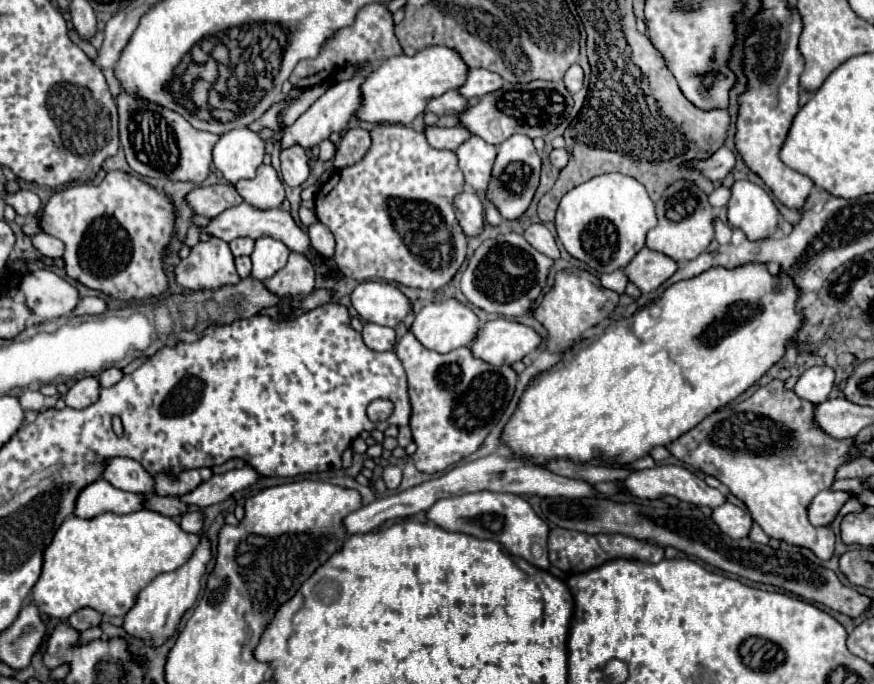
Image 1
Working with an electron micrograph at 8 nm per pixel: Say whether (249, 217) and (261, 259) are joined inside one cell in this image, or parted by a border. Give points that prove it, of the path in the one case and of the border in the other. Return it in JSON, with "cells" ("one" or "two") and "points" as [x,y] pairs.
{"cells":"two","points":[[255,240],[265,236],[273,237],[274,239],[278,239],[278,241],[282,241],[282,243],[285,243],[290,248],[291,252]]}

